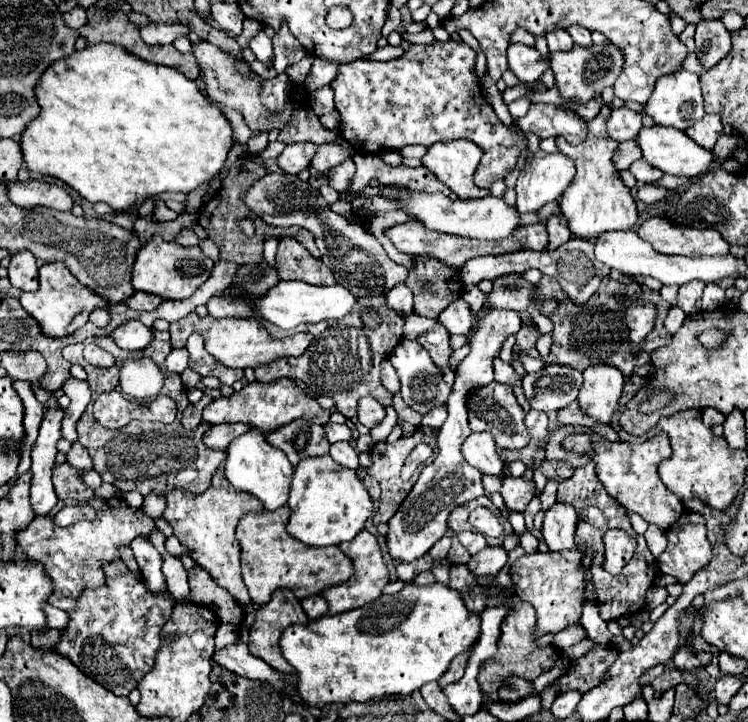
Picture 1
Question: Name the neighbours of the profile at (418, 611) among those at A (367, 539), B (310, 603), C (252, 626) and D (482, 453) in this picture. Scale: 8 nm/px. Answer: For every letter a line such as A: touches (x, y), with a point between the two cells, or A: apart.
A: touches (356, 608)
B: touches (319, 617)
C: touches (279, 645)
D: apart

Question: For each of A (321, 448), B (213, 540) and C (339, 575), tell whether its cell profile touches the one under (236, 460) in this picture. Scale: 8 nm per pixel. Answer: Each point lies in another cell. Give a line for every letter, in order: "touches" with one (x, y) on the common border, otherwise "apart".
A: touches (278, 449)
B: touches (242, 490)
C: touches (276, 508)

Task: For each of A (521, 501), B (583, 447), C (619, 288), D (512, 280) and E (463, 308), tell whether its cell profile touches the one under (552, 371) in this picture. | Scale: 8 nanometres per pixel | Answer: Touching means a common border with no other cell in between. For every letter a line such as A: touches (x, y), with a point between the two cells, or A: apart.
A: apart
B: apart
C: touches (568, 365)
D: apart
E: apart

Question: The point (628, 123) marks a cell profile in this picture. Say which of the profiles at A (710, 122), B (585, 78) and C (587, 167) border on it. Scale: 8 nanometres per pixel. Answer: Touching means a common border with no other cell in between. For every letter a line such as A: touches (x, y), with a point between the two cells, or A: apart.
A: apart
B: apart
C: touches (606, 129)

